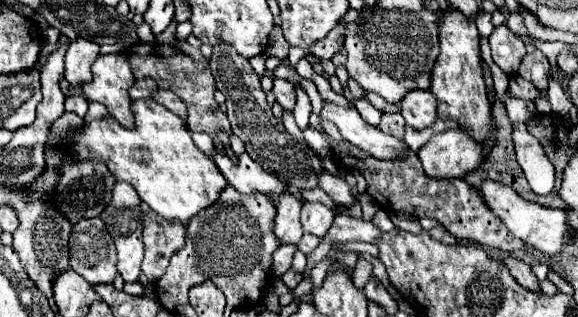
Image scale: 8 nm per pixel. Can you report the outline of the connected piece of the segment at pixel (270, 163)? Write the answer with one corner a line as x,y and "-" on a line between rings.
216,45
212,51
214,53
210,67
216,77
218,89
226,95
226,115
230,119
232,131
244,141
246,153
286,185
296,185
298,189
316,189
318,175
324,169
322,161
304,141
292,137
278,117
274,117
272,107
266,101
266,93
260,85
260,77
256,75
248,59
240,57
230,45

